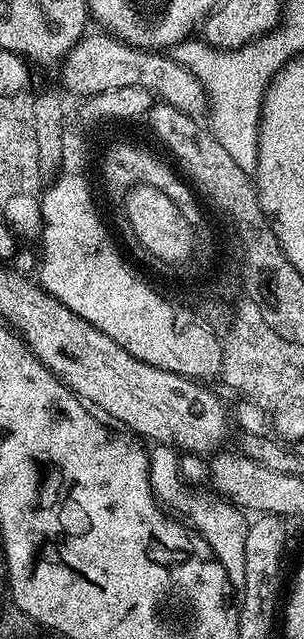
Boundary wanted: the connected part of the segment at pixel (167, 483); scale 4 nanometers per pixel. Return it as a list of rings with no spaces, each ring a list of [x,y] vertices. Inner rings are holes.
[[[155,444],[149,450],[150,455],[150,482],[154,496],[158,498],[163,506],[171,505],[174,509],[183,509],[186,512],[185,520],[206,540],[208,547],[216,555],[216,559],[224,567],[228,579],[234,584],[235,590],[241,591],[246,579],[246,552],[244,543],[246,542],[246,530],[248,528],[247,514],[239,509],[237,505],[225,500],[218,501],[197,501],[194,497],[186,494],[186,489],[182,486],[182,477],[178,474],[179,454],[171,449],[169,445]]]

